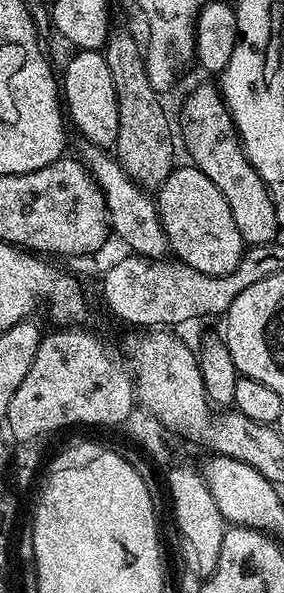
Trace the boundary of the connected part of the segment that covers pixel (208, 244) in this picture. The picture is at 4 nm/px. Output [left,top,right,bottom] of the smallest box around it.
[154,167,244,276]

